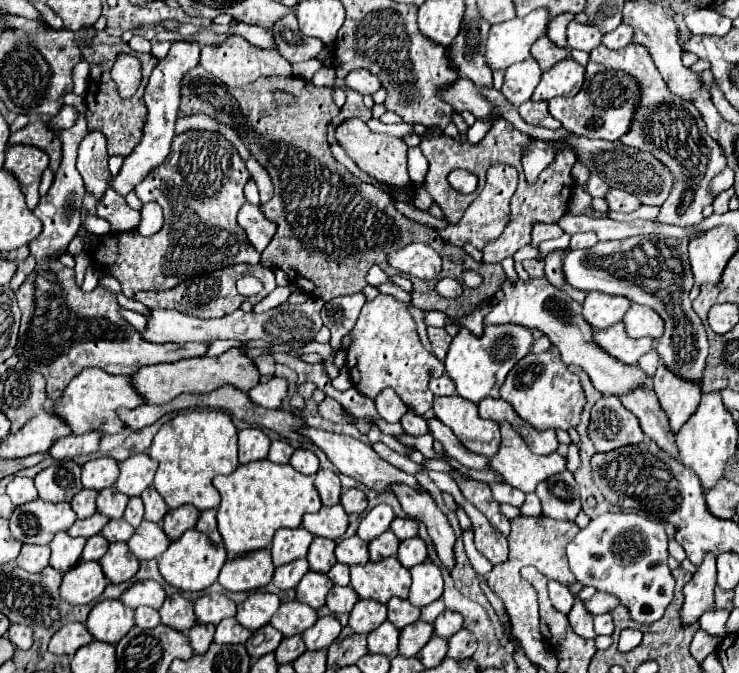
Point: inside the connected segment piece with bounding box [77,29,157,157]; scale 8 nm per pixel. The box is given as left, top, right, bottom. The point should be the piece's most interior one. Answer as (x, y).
(121, 120)

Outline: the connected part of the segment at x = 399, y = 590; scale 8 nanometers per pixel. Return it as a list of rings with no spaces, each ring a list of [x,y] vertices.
[[[397,557],[351,567],[351,587],[359,599],[375,599],[379,603],[387,603],[391,597],[407,599],[409,585],[411,575]]]

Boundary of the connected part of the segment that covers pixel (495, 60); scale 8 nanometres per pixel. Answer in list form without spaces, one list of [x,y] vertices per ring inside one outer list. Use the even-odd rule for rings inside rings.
[[[531,11],[525,17],[515,17],[507,23],[491,25],[485,43],[485,63],[491,71],[507,69],[513,63],[531,57],[529,49],[535,39],[547,33],[547,11]]]

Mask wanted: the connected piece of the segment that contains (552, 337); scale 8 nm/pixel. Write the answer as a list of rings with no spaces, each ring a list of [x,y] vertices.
[[[545,277],[541,279],[517,279],[511,283],[509,279],[501,285],[503,299],[493,307],[493,311],[485,317],[485,323],[519,323],[529,329],[539,329],[549,341],[559,349],[565,365],[579,365],[591,377],[595,389],[601,393],[621,395],[639,383],[647,383],[647,375],[639,369],[639,365],[623,365],[617,359],[611,359],[607,353],[599,351],[595,343],[591,343],[593,329],[581,315],[581,303],[573,301],[563,289],[553,287]]]

